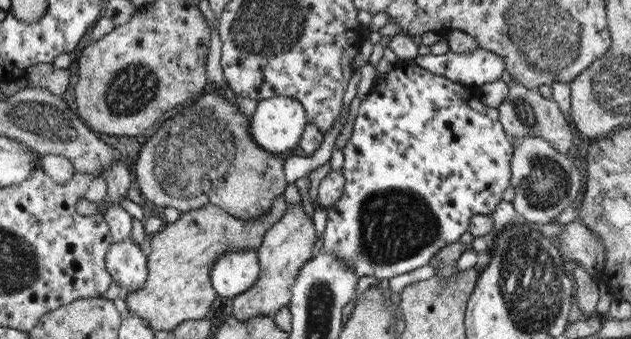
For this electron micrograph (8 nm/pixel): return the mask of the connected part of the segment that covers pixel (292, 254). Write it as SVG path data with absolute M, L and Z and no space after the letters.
M289 205L285 217L281 217L281 221L277 221L273 229L265 233L265 239L257 249L257 261L261 267L257 283L241 297L231 299L231 317L235 317L239 323L245 323L257 317L271 317L279 309L289 307L289 301L293 299L293 285L297 283L301 269L309 261L315 243L317 241L313 237L313 223L309 223L301 205L299 207Z

